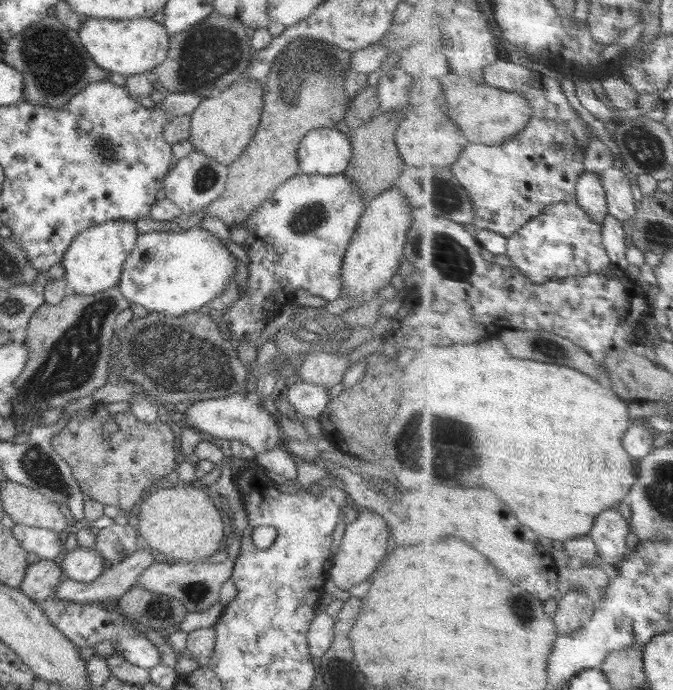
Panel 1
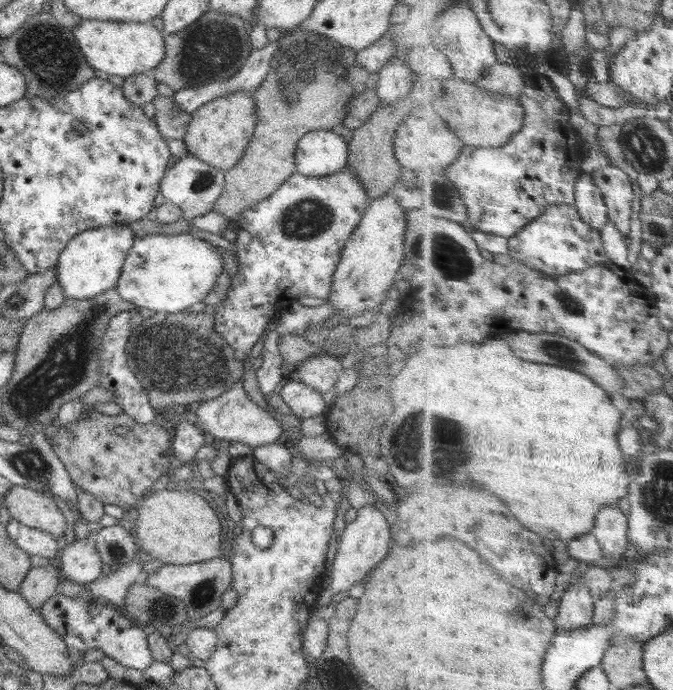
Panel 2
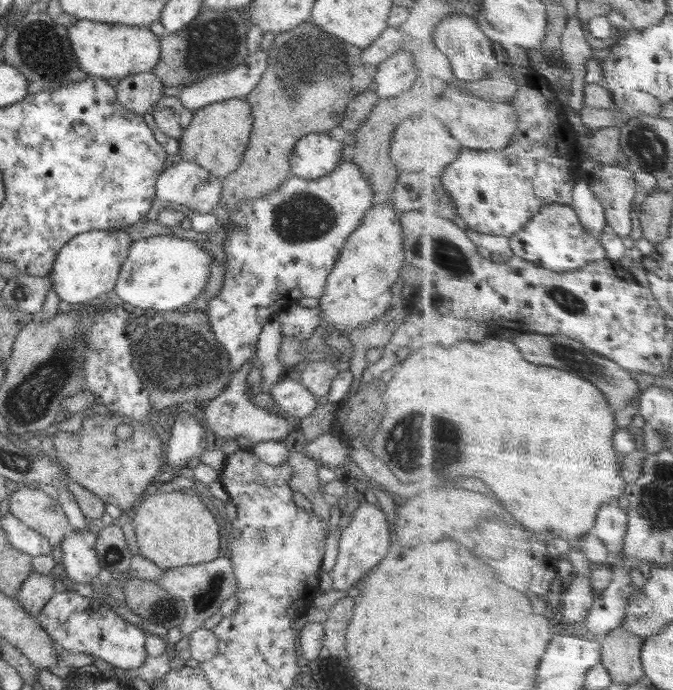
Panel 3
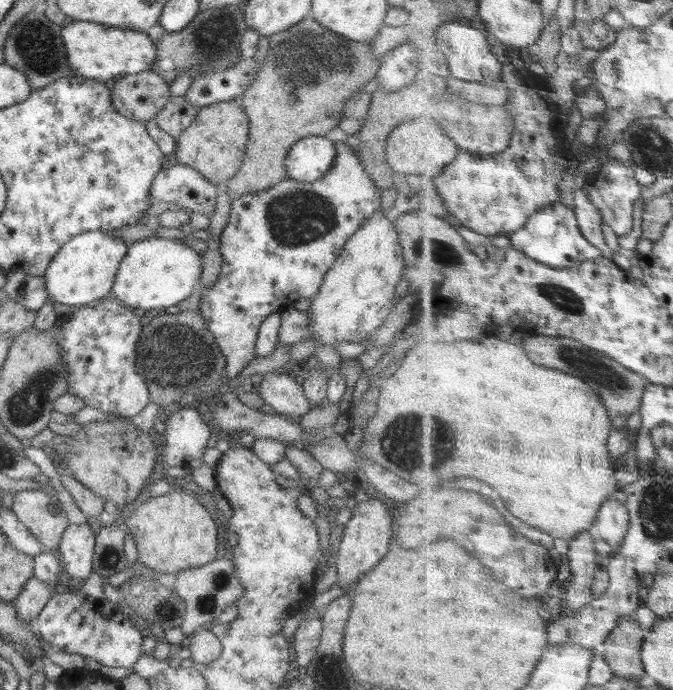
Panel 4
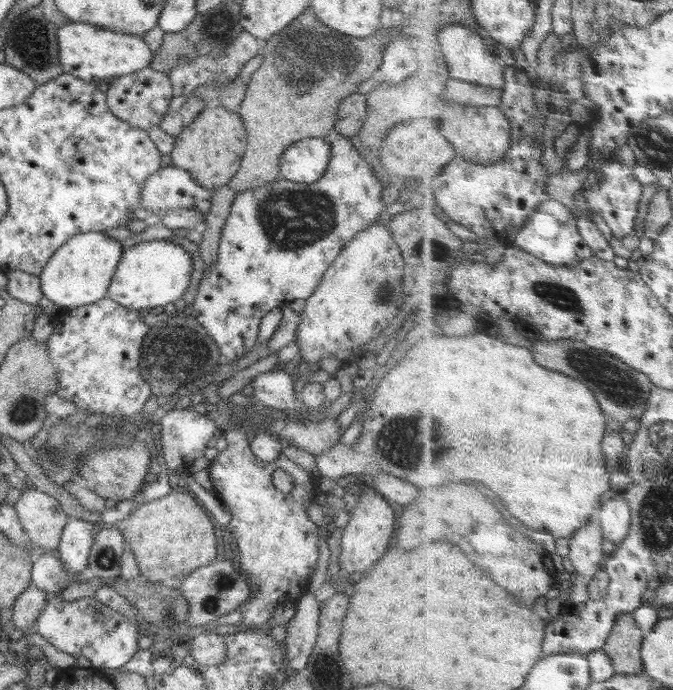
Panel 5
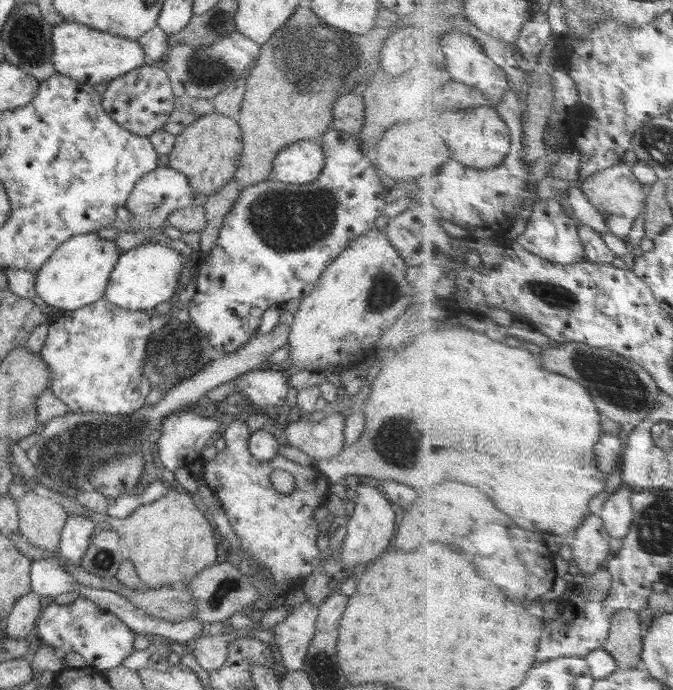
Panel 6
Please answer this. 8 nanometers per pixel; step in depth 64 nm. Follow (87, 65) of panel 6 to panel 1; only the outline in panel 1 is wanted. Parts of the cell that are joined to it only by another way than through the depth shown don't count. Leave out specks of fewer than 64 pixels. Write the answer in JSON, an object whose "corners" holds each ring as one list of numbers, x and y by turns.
{"corners":[[90,18,78,30,82,47,96,65,119,75,147,74,167,58,170,36,164,26,152,18,125,20]]}

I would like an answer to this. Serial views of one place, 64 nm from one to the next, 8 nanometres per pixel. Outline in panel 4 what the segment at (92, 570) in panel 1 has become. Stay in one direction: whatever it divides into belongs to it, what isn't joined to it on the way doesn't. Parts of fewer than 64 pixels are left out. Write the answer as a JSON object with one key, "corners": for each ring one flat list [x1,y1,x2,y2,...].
{"corners":[[87,523,80,526,70,524,55,553,72,579,85,582,92,574,95,547,95,533]]}

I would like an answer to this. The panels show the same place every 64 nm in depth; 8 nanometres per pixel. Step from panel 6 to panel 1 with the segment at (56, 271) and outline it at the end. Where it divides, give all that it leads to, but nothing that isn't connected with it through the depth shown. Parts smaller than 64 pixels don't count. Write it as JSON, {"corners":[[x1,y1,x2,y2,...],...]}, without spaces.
{"corners":[[110,220,98,226,91,226,79,232,62,257,63,278,70,288,80,296,109,293,119,284,124,261,134,248,138,238,136,225,132,220]]}

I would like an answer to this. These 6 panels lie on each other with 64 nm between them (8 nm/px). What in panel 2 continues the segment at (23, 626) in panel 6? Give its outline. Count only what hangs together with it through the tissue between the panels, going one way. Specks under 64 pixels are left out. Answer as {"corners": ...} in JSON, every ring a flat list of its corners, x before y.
{"corners":[[49,562,38,568,32,567,18,591,32,608,39,610,40,606,59,591,61,576,60,571]]}

